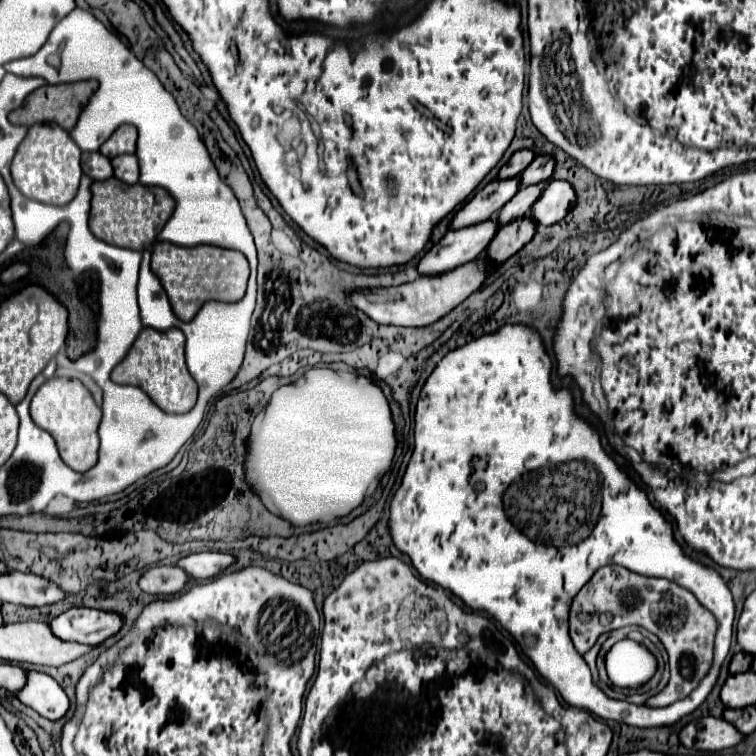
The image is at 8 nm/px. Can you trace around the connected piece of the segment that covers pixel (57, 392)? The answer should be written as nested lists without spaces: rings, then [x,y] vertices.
[[[66,377],[48,379],[34,395],[32,405],[30,405],[30,415],[38,427],[42,427],[44,431],[48,431],[54,437],[60,457],[68,467],[72,467],[74,471],[88,471],[90,467],[96,465],[96,461],[98,461],[98,425],[102,419],[102,411],[94,403],[92,393],[78,379],[66,379]]]

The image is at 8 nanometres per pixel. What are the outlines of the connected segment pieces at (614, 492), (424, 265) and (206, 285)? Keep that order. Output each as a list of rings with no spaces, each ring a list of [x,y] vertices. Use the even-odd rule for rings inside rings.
[[[504,325],[498,333],[484,335],[460,349],[450,351],[436,365],[436,369],[426,379],[420,391],[414,415],[416,447],[406,467],[402,485],[396,491],[390,505],[390,533],[394,545],[412,559],[414,567],[426,581],[432,581],[452,591],[468,607],[484,609],[494,619],[498,619],[502,627],[510,631],[514,639],[520,643],[528,659],[534,663],[536,671],[560,691],[562,699],[568,705],[586,709],[600,719],[612,719],[640,729],[674,725],[706,701],[706,697],[710,695],[720,677],[720,669],[730,651],[732,641],[732,625],[736,613],[732,593],[714,569],[704,567],[702,563],[692,561],[684,555],[682,547],[674,541],[670,523],[662,517],[658,509],[650,505],[644,489],[634,485],[626,477],[626,473],[620,471],[620,467],[602,451],[598,431],[592,429],[584,419],[574,415],[570,391],[552,389],[548,381],[550,369],[552,363],[542,347],[540,335],[524,325]],[[572,461],[588,465],[588,473],[592,473],[592,481],[596,481],[596,493],[600,493],[602,481],[600,517],[596,513],[598,523],[590,537],[586,537],[578,545],[560,549],[552,545],[536,545],[534,541],[528,541],[524,533],[514,529],[514,525],[508,525],[508,517],[504,517],[504,505],[500,505],[500,493],[504,493],[504,489],[508,489],[508,485],[512,485],[516,477],[528,473],[528,469],[540,469],[544,465],[560,463],[570,465]],[[608,563],[622,565],[640,575],[676,581],[680,583],[680,587],[692,591],[696,599],[708,611],[714,613],[718,621],[714,665],[702,679],[700,687],[686,699],[676,701],[674,705],[668,705],[664,709],[652,709],[646,705],[632,705],[626,701],[610,699],[592,681],[586,661],[574,649],[572,639],[568,635],[568,613],[576,593],[590,581],[590,577],[600,567]]]
[[[488,219],[464,229],[448,231],[438,245],[434,245],[418,265],[418,273],[422,275],[440,275],[458,265],[464,265],[476,257],[480,257],[490,245],[492,237],[498,231],[498,221]]]
[[[158,241],[154,245],[150,265],[152,271],[160,277],[176,317],[182,321],[192,321],[206,301],[240,301],[246,293],[246,283],[250,275],[248,259],[240,251],[220,249],[214,245],[180,247],[174,243]]]

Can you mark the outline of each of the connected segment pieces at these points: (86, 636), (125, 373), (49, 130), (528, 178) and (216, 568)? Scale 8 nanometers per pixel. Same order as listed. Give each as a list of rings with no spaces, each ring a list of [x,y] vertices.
[[[88,607],[68,609],[50,623],[54,635],[58,635],[60,639],[88,645],[98,645],[108,637],[114,637],[122,629],[122,625],[124,619],[120,613]]]
[[[144,327],[128,355],[114,367],[112,381],[142,389],[162,411],[168,413],[188,413],[198,397],[198,385],[184,361],[184,333],[180,329],[156,331]]]
[[[56,123],[32,125],[12,161],[14,185],[28,199],[36,199],[48,205],[66,205],[74,199],[80,185],[80,177],[82,177],[80,155],[82,151],[72,141],[70,133],[64,131],[60,125]]]
[[[538,155],[520,175],[522,185],[534,185],[538,181],[546,181],[554,173],[554,159],[552,155]]]
[[[206,551],[206,553],[194,553],[178,561],[178,567],[186,569],[190,577],[194,579],[210,579],[228,569],[236,563],[236,557],[230,553],[218,553],[218,551]]]

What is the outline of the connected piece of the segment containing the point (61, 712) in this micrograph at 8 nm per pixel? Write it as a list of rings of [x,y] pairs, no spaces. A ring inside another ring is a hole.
[[[30,671],[28,673],[28,683],[26,687],[16,693],[16,697],[32,707],[36,713],[40,713],[42,717],[50,719],[50,721],[58,721],[66,715],[66,711],[70,709],[70,699],[64,693],[64,689],[46,673],[36,673]]]

